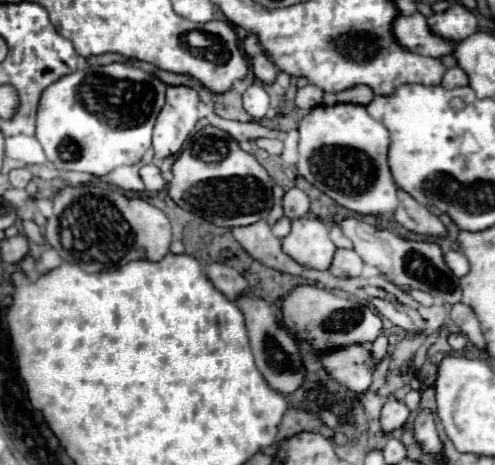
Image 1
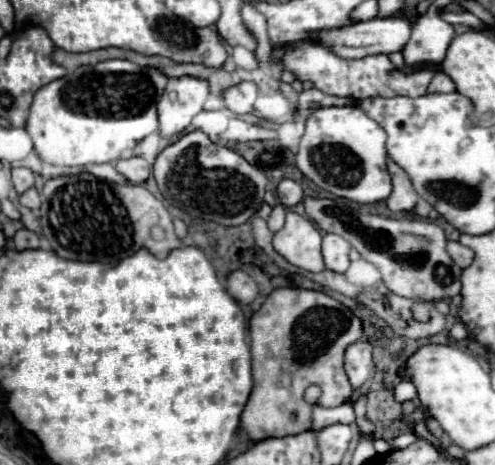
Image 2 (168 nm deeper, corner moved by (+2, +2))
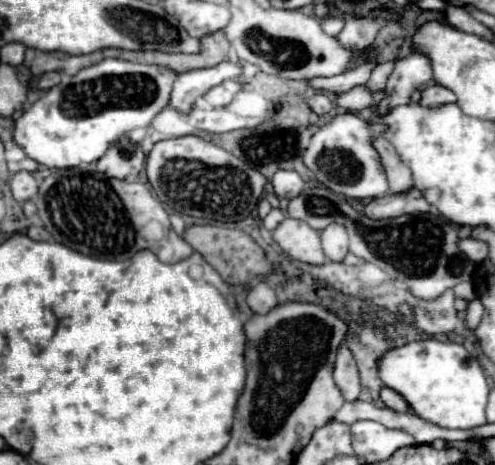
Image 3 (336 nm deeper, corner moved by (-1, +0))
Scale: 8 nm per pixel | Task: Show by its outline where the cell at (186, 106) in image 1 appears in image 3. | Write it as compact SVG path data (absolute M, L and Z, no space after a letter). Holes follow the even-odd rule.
M224 61L208 69L196 69L196 71L182 73L174 81L170 107L182 115L188 115L198 97L206 95L206 91L210 91L214 85L220 85L228 77L236 79L240 73L242 73L240 65L230 63L230 61Z

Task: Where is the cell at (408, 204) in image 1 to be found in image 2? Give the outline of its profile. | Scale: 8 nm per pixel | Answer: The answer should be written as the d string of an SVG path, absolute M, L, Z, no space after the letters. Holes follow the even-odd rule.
M391 159L387 161L387 169L391 173L391 181L393 181L393 191L387 197L387 205L391 211L411 211L419 199L417 191L413 189L409 175Z

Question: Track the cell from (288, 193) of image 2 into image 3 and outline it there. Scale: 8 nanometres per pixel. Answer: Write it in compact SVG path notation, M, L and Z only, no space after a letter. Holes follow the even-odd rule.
M280 169L280 171L274 173L272 185L274 185L274 191L276 191L276 195L280 199L294 199L304 189L302 177L296 171L284 171L284 169Z

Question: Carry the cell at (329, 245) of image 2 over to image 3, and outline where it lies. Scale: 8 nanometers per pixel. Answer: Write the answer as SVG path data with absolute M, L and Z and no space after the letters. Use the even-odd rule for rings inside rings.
M332 223L332 227L326 227L322 231L322 249L328 261L344 261L348 255L348 235L344 227L338 223Z

